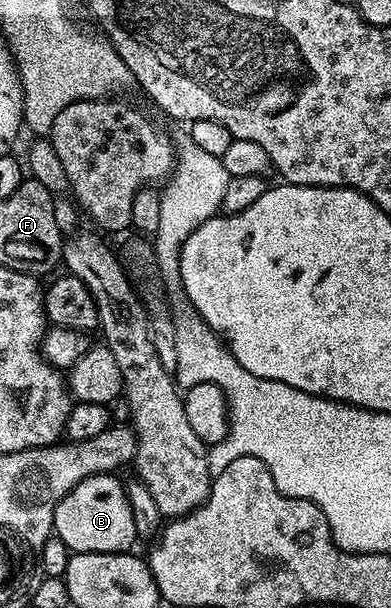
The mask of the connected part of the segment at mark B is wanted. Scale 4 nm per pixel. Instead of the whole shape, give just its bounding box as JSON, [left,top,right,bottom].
[52,473,137,553]

